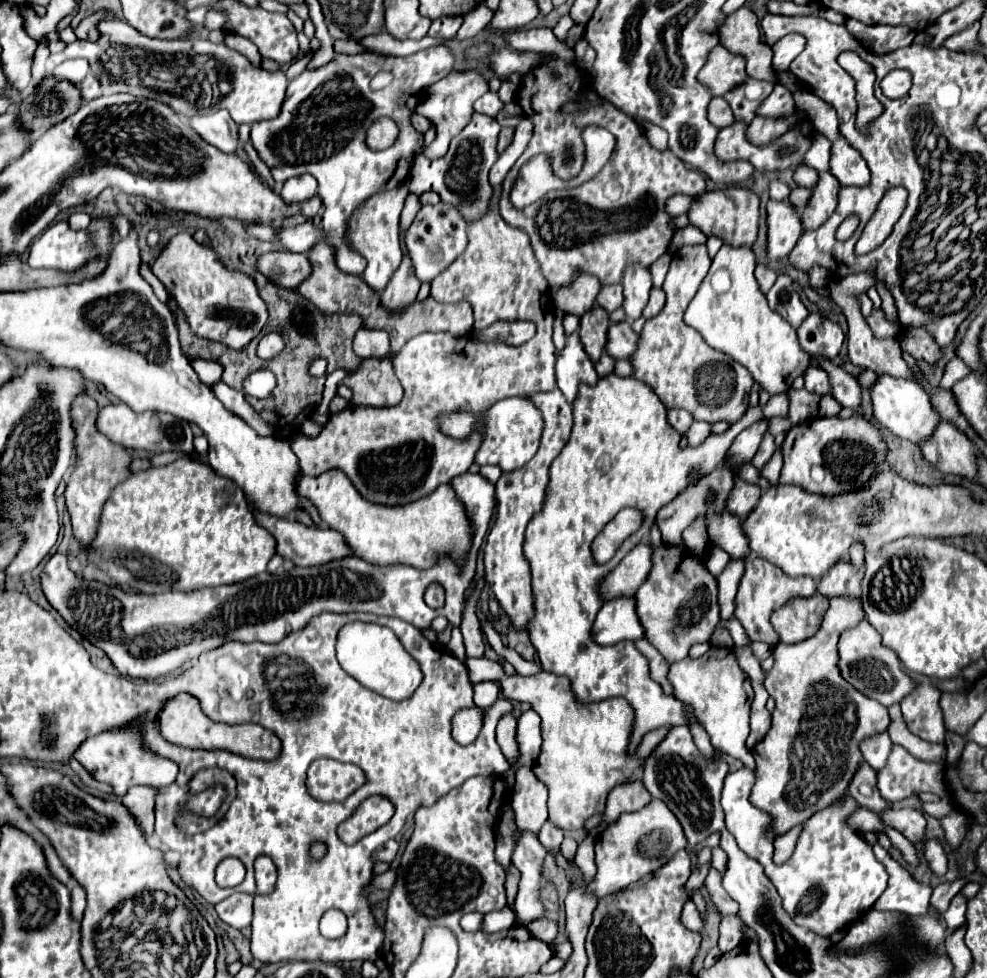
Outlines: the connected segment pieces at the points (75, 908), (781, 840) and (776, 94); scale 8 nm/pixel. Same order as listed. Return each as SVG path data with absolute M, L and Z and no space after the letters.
M76 884L72 888L72 916L80 920L84 914L84 908L86 908L86 890L80 884Z
M803 824L795 826L785 834L778 836L774 841L773 861L777 865L787 862L792 855L798 836L801 834Z
M776 84L774 86L774 92L762 102L758 114L760 116L788 116L794 112L794 100L792 100L792 94L786 86L782 84Z

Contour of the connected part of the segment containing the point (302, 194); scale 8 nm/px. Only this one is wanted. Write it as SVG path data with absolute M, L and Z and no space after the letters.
M310 174L290 178L282 186L284 202L304 202L310 200L312 196L316 196L316 178L312 178Z

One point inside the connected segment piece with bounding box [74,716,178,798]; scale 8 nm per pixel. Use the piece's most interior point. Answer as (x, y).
(119, 757)

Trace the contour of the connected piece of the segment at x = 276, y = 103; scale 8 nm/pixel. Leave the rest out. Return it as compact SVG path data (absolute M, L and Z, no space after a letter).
M104 20L98 30L100 38L96 42L76 40L64 52L52 54L52 60L64 62L68 58L86 58L90 62L90 70L100 80L104 94L128 92L134 96L156 98L168 104L182 118L212 114L226 108L236 124L252 124L280 114L288 86L288 78L282 70L268 72L254 66L240 52L202 38L172 42L148 38L124 20Z

